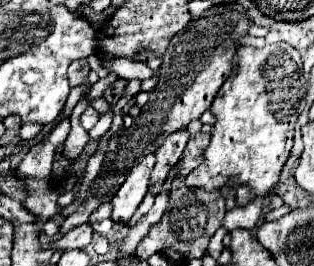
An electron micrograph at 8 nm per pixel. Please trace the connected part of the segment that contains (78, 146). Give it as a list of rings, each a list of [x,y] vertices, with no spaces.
[[[79,100],[79,104],[75,106],[75,110],[73,110],[71,118],[69,118],[69,122],[71,122],[71,134],[69,134],[69,138],[65,140],[65,152],[63,152],[63,156],[65,156],[69,162],[75,162],[75,160],[79,158],[79,154],[83,152],[85,144],[89,142],[87,132],[85,132],[83,126],[79,124],[79,116],[83,114],[83,110],[85,110],[87,106],[89,106],[87,100]]]

